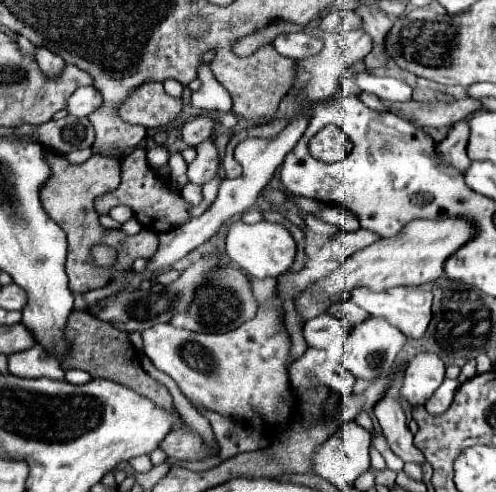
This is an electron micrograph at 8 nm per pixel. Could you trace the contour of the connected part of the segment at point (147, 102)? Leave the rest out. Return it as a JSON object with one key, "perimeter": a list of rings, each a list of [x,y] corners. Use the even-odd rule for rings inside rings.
{"perimeter":[[[146,82],[128,96],[120,108],[120,116],[128,124],[162,128],[178,116],[180,108],[182,100],[168,96],[162,82]]]}

